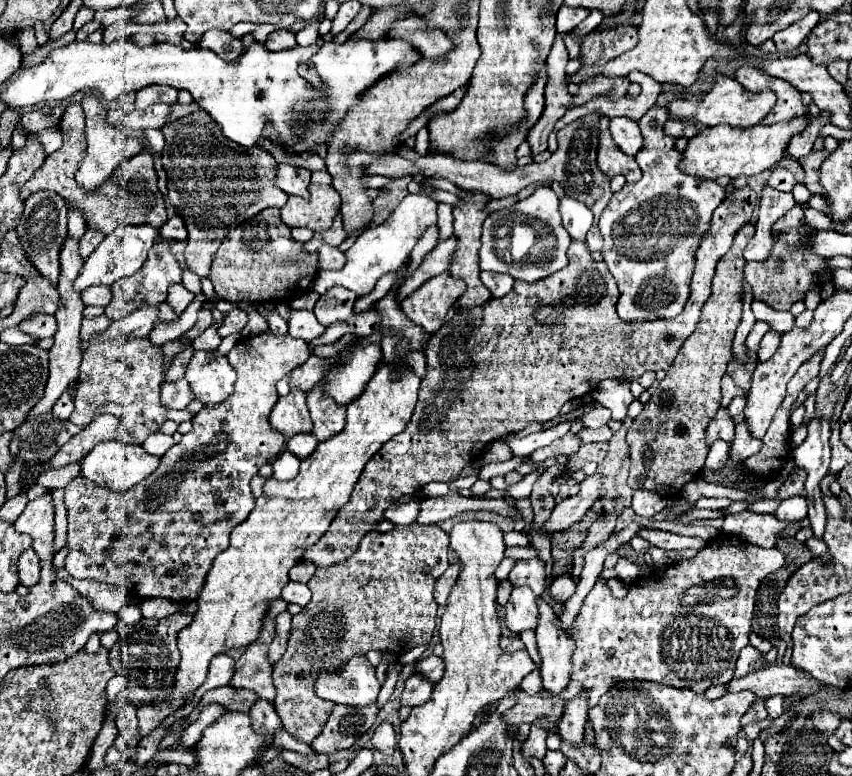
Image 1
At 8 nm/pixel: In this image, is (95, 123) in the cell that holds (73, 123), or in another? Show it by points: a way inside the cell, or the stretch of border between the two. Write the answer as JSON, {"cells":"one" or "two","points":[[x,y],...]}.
{"cells":"two","points":[[81,106],[86,117],[86,129],[84,129],[84,133],[86,133],[86,153],[82,161],[80,161],[80,167],[76,171],[75,178]]}

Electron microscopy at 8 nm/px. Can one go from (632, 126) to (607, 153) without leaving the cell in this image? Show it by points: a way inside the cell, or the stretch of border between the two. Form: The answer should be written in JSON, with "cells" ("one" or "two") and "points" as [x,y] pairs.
{"cells":"two","points":[[611,120],[609,124],[609,132],[612,136],[613,144],[616,145],[616,147],[622,153],[626,153],[626,155],[629,156],[634,156]]}

